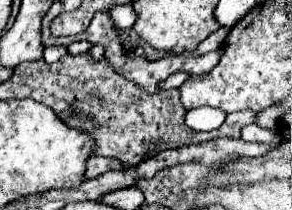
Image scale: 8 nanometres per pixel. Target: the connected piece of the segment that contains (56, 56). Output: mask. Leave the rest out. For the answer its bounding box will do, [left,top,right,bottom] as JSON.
[45,46,67,64]

